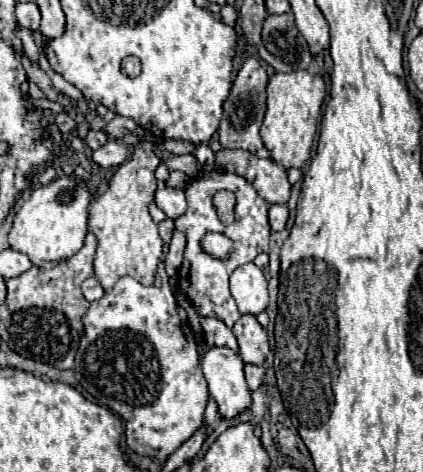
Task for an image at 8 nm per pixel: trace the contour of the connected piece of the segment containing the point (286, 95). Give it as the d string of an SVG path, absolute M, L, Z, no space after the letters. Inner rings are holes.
M305 69L291 73L273 73L267 83L267 111L261 125L261 137L271 153L271 159L289 167L303 167L311 157L313 139L317 133L317 117L325 99L325 81Z

